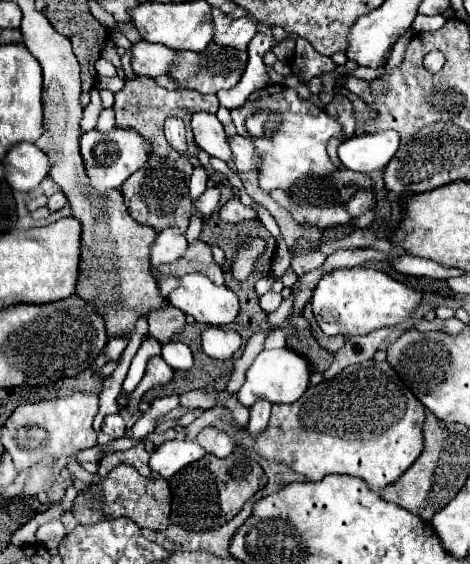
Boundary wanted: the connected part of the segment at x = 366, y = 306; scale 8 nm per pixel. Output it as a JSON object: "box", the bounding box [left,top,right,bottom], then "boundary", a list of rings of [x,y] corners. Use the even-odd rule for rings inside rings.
{"box":[313,267,421,335],"boundary":[[[345,267],[327,273],[313,291],[313,313],[325,335],[367,335],[405,321],[421,303],[421,291],[411,289],[387,273],[367,267]]]}

